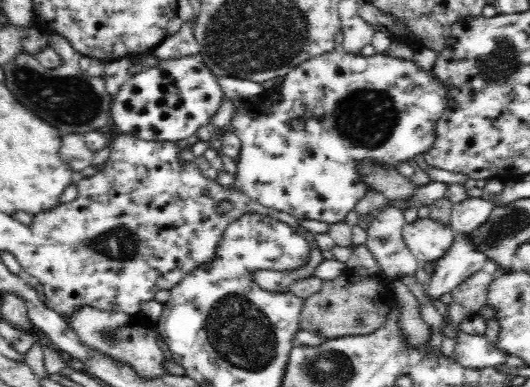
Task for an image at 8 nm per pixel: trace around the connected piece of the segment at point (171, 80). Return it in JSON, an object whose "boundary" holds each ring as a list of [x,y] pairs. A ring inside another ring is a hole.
{"boundary":[[[199,55],[161,58],[158,65],[131,75],[118,93],[112,96],[110,116],[113,124],[124,135],[133,135],[140,140],[165,141],[173,145],[175,142],[194,136],[202,126],[211,128],[211,118],[225,98],[216,74],[213,74]]]}

